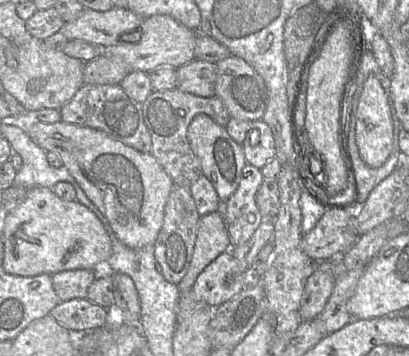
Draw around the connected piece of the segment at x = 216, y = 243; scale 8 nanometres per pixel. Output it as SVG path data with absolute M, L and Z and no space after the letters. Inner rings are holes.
M218 211L202 216L189 270L177 285L180 291L192 290L199 274L224 251L231 250L231 243L224 218Z

